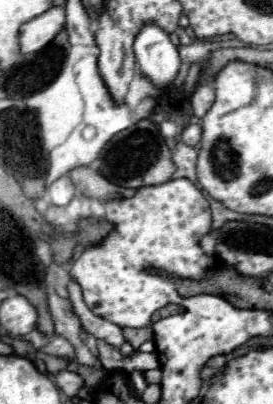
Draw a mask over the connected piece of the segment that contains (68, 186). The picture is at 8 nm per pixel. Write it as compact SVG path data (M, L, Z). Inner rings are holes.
M69 176L59 178L57 182L53 182L47 188L47 200L51 204L55 204L55 206L67 206L73 196L75 196L75 186L73 186L73 182L71 182Z

